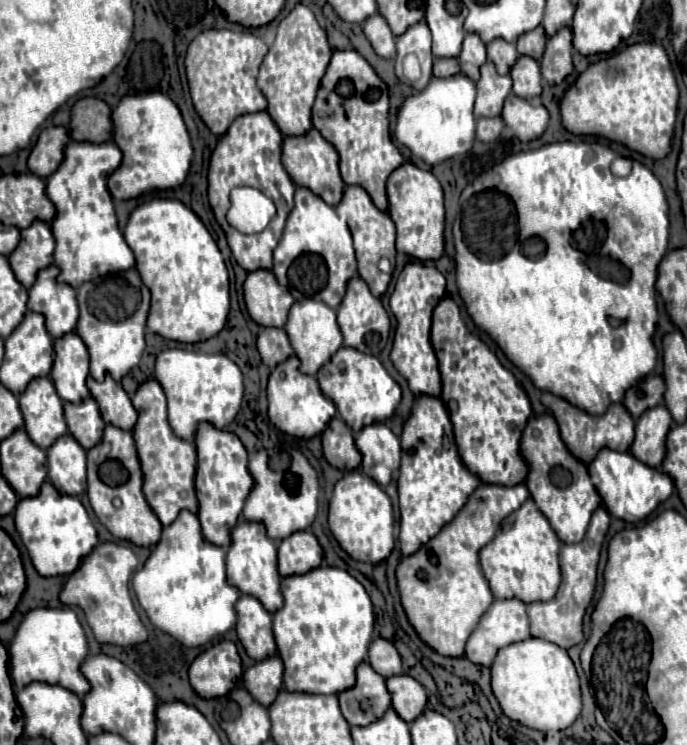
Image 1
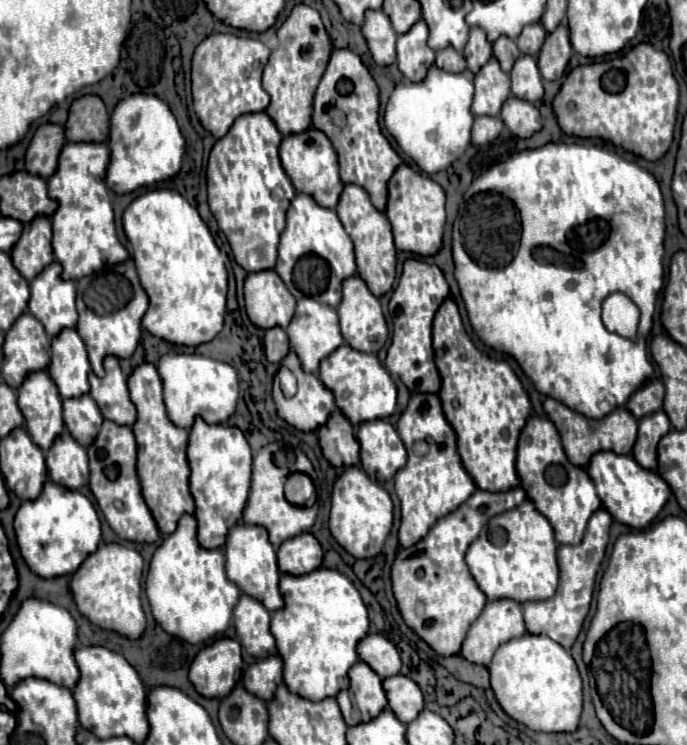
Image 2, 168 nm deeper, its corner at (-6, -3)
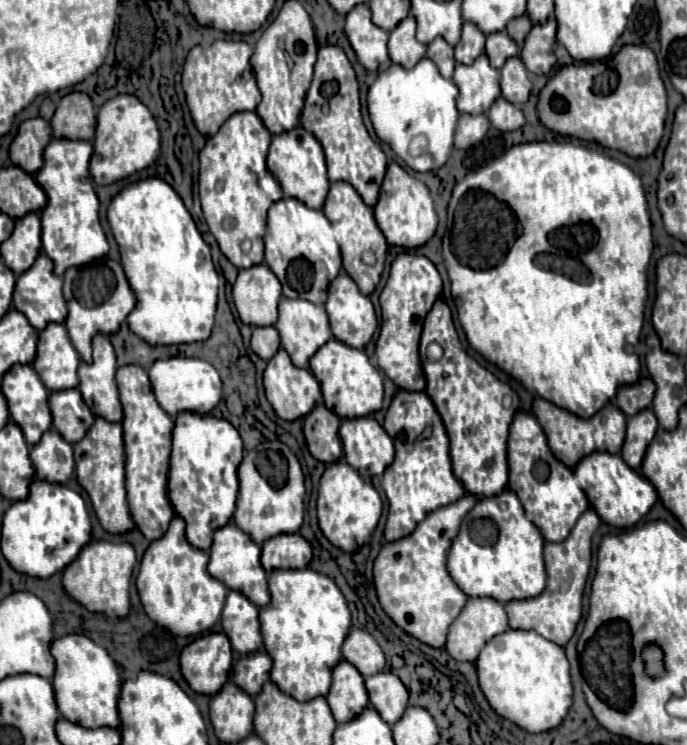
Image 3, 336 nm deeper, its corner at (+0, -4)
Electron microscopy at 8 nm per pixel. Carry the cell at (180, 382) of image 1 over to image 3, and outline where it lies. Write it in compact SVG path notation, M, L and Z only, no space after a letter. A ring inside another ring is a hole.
M172 357L172 359L156 361L150 367L148 377L150 377L152 387L156 387L154 395L160 403L160 407L170 417L176 417L180 411L206 415L222 399L222 381L220 381L218 371L208 361L202 361L196 357Z

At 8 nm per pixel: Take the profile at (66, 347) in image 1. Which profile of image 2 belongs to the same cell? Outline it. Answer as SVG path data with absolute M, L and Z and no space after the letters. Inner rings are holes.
M66 328L52 340L48 372L62 398L78 398L90 392L90 362L86 356L86 344L74 328Z

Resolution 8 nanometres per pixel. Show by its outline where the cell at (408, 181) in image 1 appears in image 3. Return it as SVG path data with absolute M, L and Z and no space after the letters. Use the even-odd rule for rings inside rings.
M390 163L386 169L386 177L380 187L380 197L374 205L374 219L390 245L400 245L408 249L424 245L434 235L438 225L428 187L416 177L408 175L398 163Z

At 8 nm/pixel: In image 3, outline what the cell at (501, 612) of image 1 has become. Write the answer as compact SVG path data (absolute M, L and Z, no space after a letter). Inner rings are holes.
M472 597L466 601L464 609L460 611L460 615L452 621L450 629L448 629L448 637L446 637L446 645L444 649L456 659L456 661L470 661L474 663L482 645L486 645L486 641L498 633L504 633L508 629L508 621L506 621L506 611L504 605L494 601L494 599L484 599L484 597Z

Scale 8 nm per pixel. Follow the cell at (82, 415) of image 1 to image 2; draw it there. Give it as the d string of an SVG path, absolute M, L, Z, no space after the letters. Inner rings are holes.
M90 394L64 400L64 422L78 444L90 446L100 432L102 420L104 418Z

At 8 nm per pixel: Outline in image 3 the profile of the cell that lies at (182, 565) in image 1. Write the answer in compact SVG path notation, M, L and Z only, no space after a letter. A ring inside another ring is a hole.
M174 515L168 533L152 541L144 551L138 571L138 595L146 615L164 629L170 629L170 633L180 637L198 635L210 629L220 619L222 605L228 593L226 585L206 573L210 557L206 551L194 549L186 541L184 527L186 525L182 517Z

